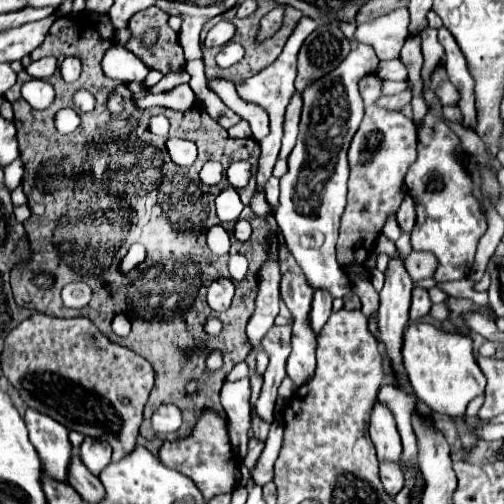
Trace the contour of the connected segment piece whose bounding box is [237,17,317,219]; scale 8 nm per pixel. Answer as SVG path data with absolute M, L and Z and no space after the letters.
M301 17L301 19L297 21L297 25L295 25L293 33L289 35L289 39L287 39L287 43L285 43L281 55L279 55L269 67L265 67L265 69L259 71L257 75L253 75L249 81L237 85L239 95L241 95L245 101L253 101L253 103L259 103L261 107L265 107L267 113L269 113L269 119L271 119L271 131L269 131L269 135L259 141L261 157L259 157L259 169L257 169L257 189L255 189L255 193L253 193L253 197L251 197L251 203L249 203L251 211L253 211L257 217L263 217L263 219L271 215L271 207L269 207L269 203L267 203L267 199L265 199L265 183L269 181L271 171L273 171L273 165L275 165L275 161L277 161L279 147L281 147L281 137L283 137L285 109L287 109L287 105L289 105L289 101L291 101L291 97L293 97L293 93L295 93L293 81L295 81L295 75L297 75L297 69L295 69L297 53L299 53L299 49L301 49L301 45L303 45L305 37L307 37L315 27L317 27L315 19L311 19L311 17Z

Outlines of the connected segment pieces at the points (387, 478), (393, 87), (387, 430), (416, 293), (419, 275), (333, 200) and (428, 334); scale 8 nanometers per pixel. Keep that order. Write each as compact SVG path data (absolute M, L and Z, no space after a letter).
M381 465L381 483L385 491L395 497L401 491L401 469L397 469L397 465Z
M383 80L382 93L383 94L396 94L404 91L408 87L408 83L404 81Z
M377 405L373 407L373 417L371 417L371 425L369 425L369 437L377 449L377 459L379 461L389 461L389 463L397 463L401 457L401 439L397 433L397 427L393 425L393 417L389 417L389 409L385 409L385 405Z
M415 287L413 289L413 303L411 303L411 321L423 319L431 309L431 299L427 295L427 289Z
M411 251L411 255L405 259L405 269L413 281L429 279L437 269L437 259L425 251Z
M353 45L337 69L305 87L301 93L303 109L297 145L289 155L289 171L281 177L281 205L275 213L275 221L285 237L285 245L303 269L307 283L313 289L329 291L333 297L349 293L349 279L335 259L335 243L347 195L347 149L363 119L363 101L357 91L357 81L375 71L377 65L379 59L373 47Z
M429 323L407 327L403 337L403 367L415 395L433 411L449 417L461 417L469 401L485 391L485 375L475 361L471 339L461 333L439 331Z

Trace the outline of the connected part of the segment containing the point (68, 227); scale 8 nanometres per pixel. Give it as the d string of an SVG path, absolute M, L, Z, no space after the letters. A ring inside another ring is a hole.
M85 9L81 13L55 19L55 23L51 25L45 41L33 53L29 53L29 57L21 59L23 67L27 67L33 61L37 61L41 57L47 57L47 55L57 57L59 63L65 57L79 57L81 59L83 71L81 71L81 77L75 83L67 85L59 71L55 71L49 77L51 85L55 85L55 91L57 91L57 99L53 101L53 105L49 109L63 109L63 107L67 107L67 103L73 103L73 95L81 87L91 91L95 95L95 99L97 99L95 109L91 113L81 113L81 125L71 135L57 133L57 129L53 125L53 115L49 115L47 109L45 111L31 109L29 103L21 97L21 91L19 91L21 83L29 81L29 75L27 75L25 69L17 75L17 83L11 89L5 91L5 99L11 103L13 113L15 113L17 141L19 141L21 161L25 165L25 175L23 175L23 181L21 181L23 183L23 191L25 191L25 195L29 199L33 197L35 203L43 205L41 209L35 209L31 213L31 219L25 223L25 233L27 233L27 239L29 239L29 243L33 247L31 251L39 253L39 255L33 255L33 259L29 263L25 263L25 265L19 263L11 271L11 287L13 287L13 297L15 297L19 307L35 309L39 313L53 315L53 317L75 317L77 315L77 317L89 317L93 323L103 323L103 321L111 321L117 313L129 315L133 327L131 327L131 333L127 337L119 337L119 345L129 347L137 355L145 357L153 365L153 369L155 369L155 387L153 387L153 391L149 395L149 401L145 405L145 421L141 425L141 435L145 439L149 439L149 441L155 439L157 435L151 429L151 415L153 415L153 411L161 403L175 403L181 409L181 413L183 413L183 425L169 439L187 437L193 431L193 425L197 423L197 417L201 415L201 409L213 407L215 411L223 411L223 407L219 403L219 391L221 391L223 379L229 375L233 365L241 363L245 359L245 355L249 353L249 343L245 339L245 325L247 325L247 321L249 321L249 317L253 315L253 309L255 309L255 295L257 295L257 279L255 279L255 275L259 271L259 265L263 265L263 261L265 261L263 255L265 255L265 247L267 247L265 241L261 241L261 243L253 241L253 247L251 247L251 241L243 243L243 253L247 253L247 249L249 249L249 257L251 257L249 259L249 281L237 283L237 301L233 301L229 311L225 311L225 329L223 329L223 333L219 337L215 337L215 339L207 337L203 333L203 321L211 315L211 309L209 309L209 305L205 301L205 293L207 293L209 283L213 279L217 279L213 273L219 273L219 271L213 269L211 265L203 263L203 259L207 255L211 255L209 247L205 243L205 233L207 233L209 227L219 223L219 219L215 215L215 197L223 191L223 181L219 185L215 185L215 187L205 187L201 181L197 181L197 175L199 175L203 163L209 161L209 159L201 159L201 157L219 157L219 155L225 157L225 155L231 155L231 161L223 161L223 159L215 159L215 161L221 161L223 167L229 167L229 163L245 159L245 161L249 161L253 165L253 171L255 171L259 149L251 149L249 141L231 139L227 135L227 131L223 131L211 119L205 119L205 121L199 119L197 121L197 119L187 119L187 115L183 115L179 111L173 111L173 109L139 109L139 107L135 107L133 95L127 89L127 85L119 83L119 81L113 81L113 79L103 75L101 59L103 59L105 51L113 43L115 43L115 27L113 27L109 15ZM111 93L119 93L125 99L127 109L121 115L111 115L107 111L107 107L105 107L105 99ZM157 113L163 113L171 121L169 135L181 135L183 139L195 139L195 143L199 147L199 157L197 157L197 161L193 163L193 167L185 175L179 175L179 165L175 165L169 159L167 147L165 147L165 137L157 137L157 135L153 135L149 131L147 121L151 119L151 115L157 115ZM103 225L107 225L107 227L123 227L123 231L127 231L127 233L85 233L89 229L103 227ZM81 239L95 241L97 249L81 249ZM129 241L133 241L133 243L139 241L139 243L143 243L147 247L145 261L141 265L137 265L133 271L129 271L131 275L111 275L111 273L115 273L115 269L119 269L119 263L121 263L123 255L129 249ZM39 271L49 271L49 273L55 275L57 281L55 281L51 293L41 293L41 289L37 289L33 285L33 277ZM71 281L85 281L85 283L89 283L93 287L93 297L95 299L85 309L67 309L67 307L63 307L63 301L61 301L59 293L61 293L61 287L71 283ZM167 317L169 317L171 333L175 335L177 341L167 341ZM199 339L207 343L207 349L217 349L217 347L223 349L223 361L225 363L223 363L223 367L219 371L211 373L205 367L205 353L203 353L203 349L195 351L195 355L189 357L189 359L185 359L181 355L181 347L183 345L197 345ZM191 379L199 381L199 391L193 393L193 395L189 395L185 391L185 383L191 381Z

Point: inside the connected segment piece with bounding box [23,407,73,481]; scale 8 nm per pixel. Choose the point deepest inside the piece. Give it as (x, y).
(50, 438)

